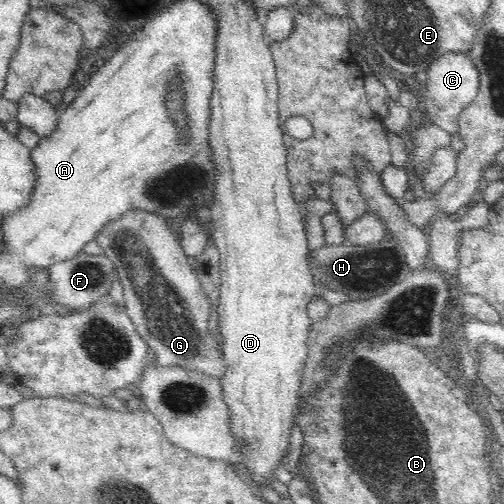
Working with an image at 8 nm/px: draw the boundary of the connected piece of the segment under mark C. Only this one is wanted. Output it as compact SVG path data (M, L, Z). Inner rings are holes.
M446 53L432 62L427 72L426 84L420 86L422 108L428 114L434 124L447 130L450 134L456 134L459 130L459 114L461 110L470 104L478 94L480 80L479 72L468 58L466 53Z

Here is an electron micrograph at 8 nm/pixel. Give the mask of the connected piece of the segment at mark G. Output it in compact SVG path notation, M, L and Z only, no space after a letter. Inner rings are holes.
M130 210L122 218L108 222L93 238L104 250L104 254L114 263L114 269L124 288L123 300L125 314L131 318L136 332L154 350L154 358L158 366L181 366L188 370L195 370L208 376L222 379L226 372L223 349L208 329L210 318L210 299L203 292L200 280L192 265L188 264L186 253L182 245L172 234L171 229L157 214L146 210Z

